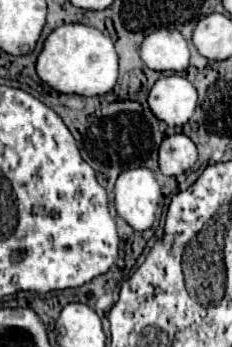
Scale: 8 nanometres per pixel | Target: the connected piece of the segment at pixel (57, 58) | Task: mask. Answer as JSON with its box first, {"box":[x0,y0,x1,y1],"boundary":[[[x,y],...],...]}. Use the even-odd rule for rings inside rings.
{"box":[35,24,117,96],"boundary":[[[63,24],[47,36],[35,68],[39,78],[55,92],[101,96],[117,82],[117,52],[111,38],[101,34],[97,28],[85,24]]]}

